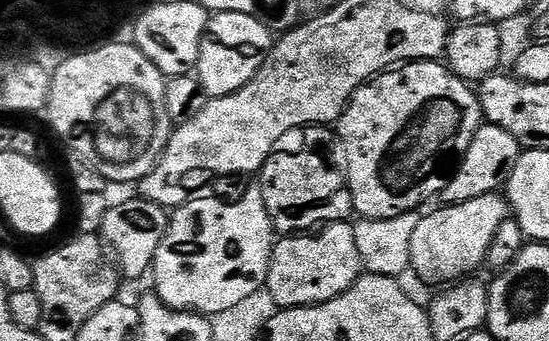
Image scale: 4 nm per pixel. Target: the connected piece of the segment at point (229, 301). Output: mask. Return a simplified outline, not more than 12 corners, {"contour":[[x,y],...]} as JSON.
{"contour":[[259,182],[170,215],[153,290],[214,316],[266,287]]}

